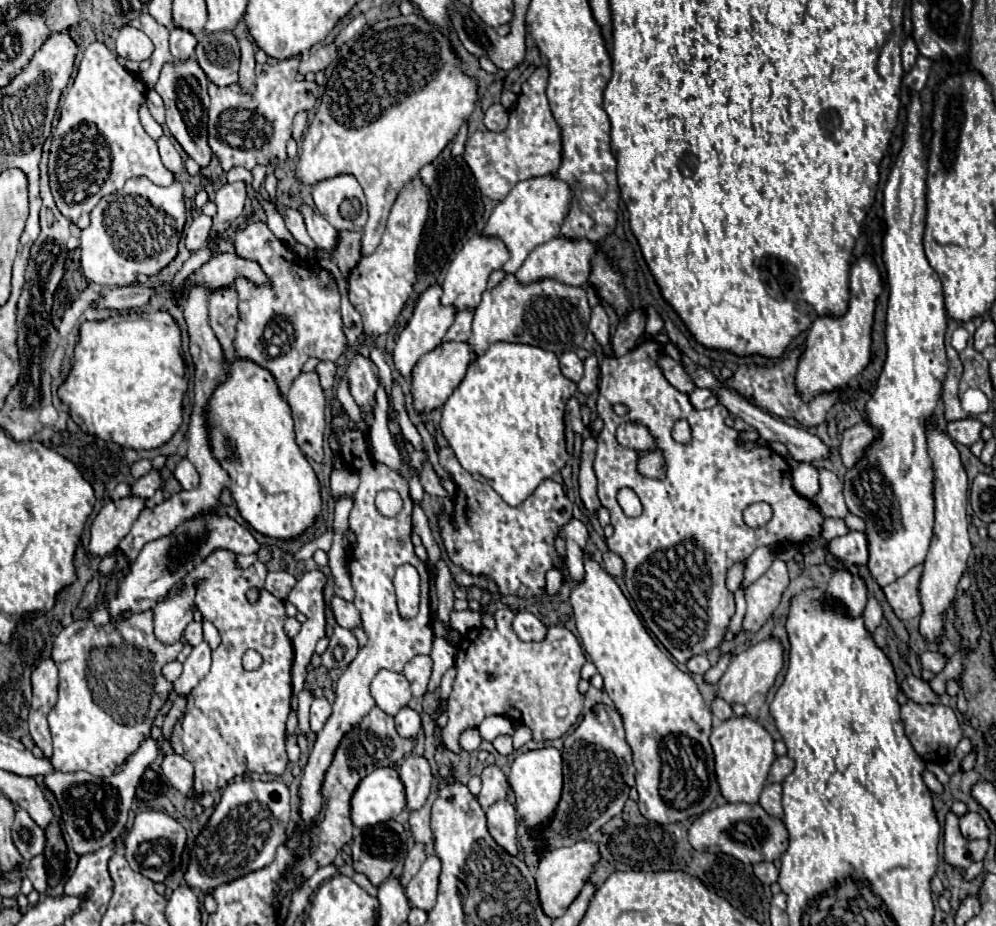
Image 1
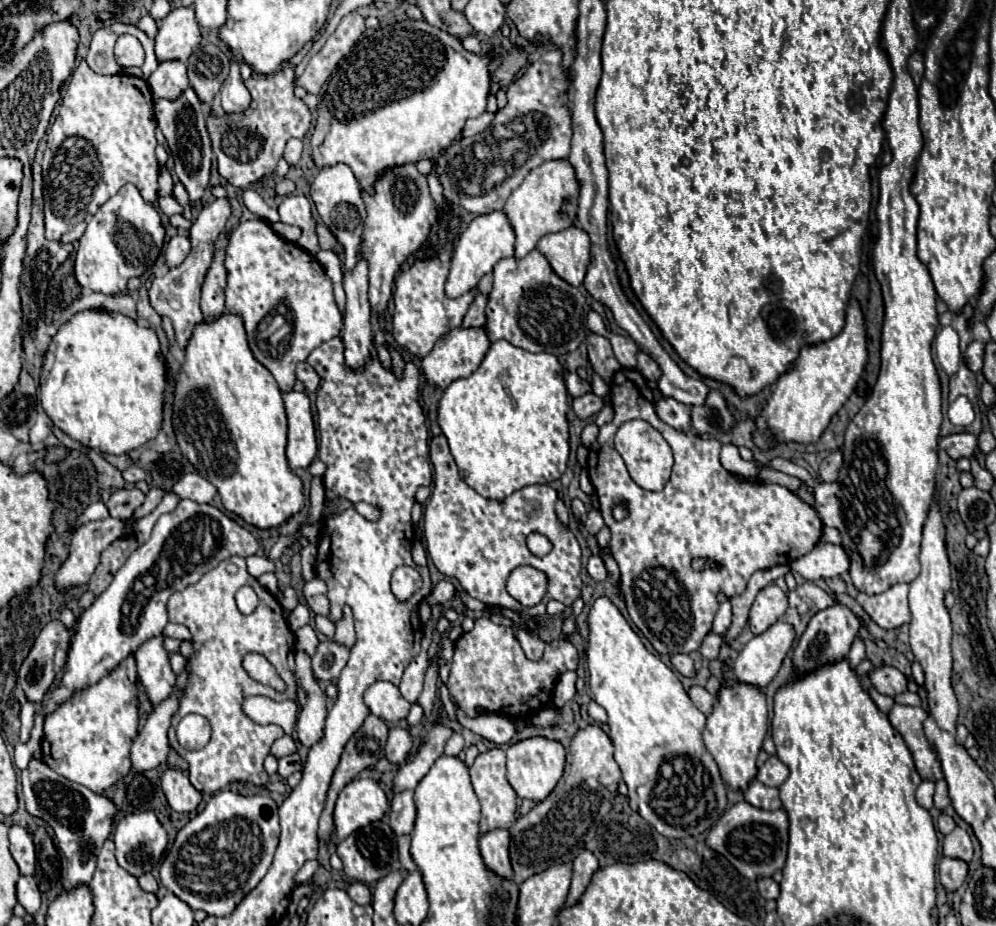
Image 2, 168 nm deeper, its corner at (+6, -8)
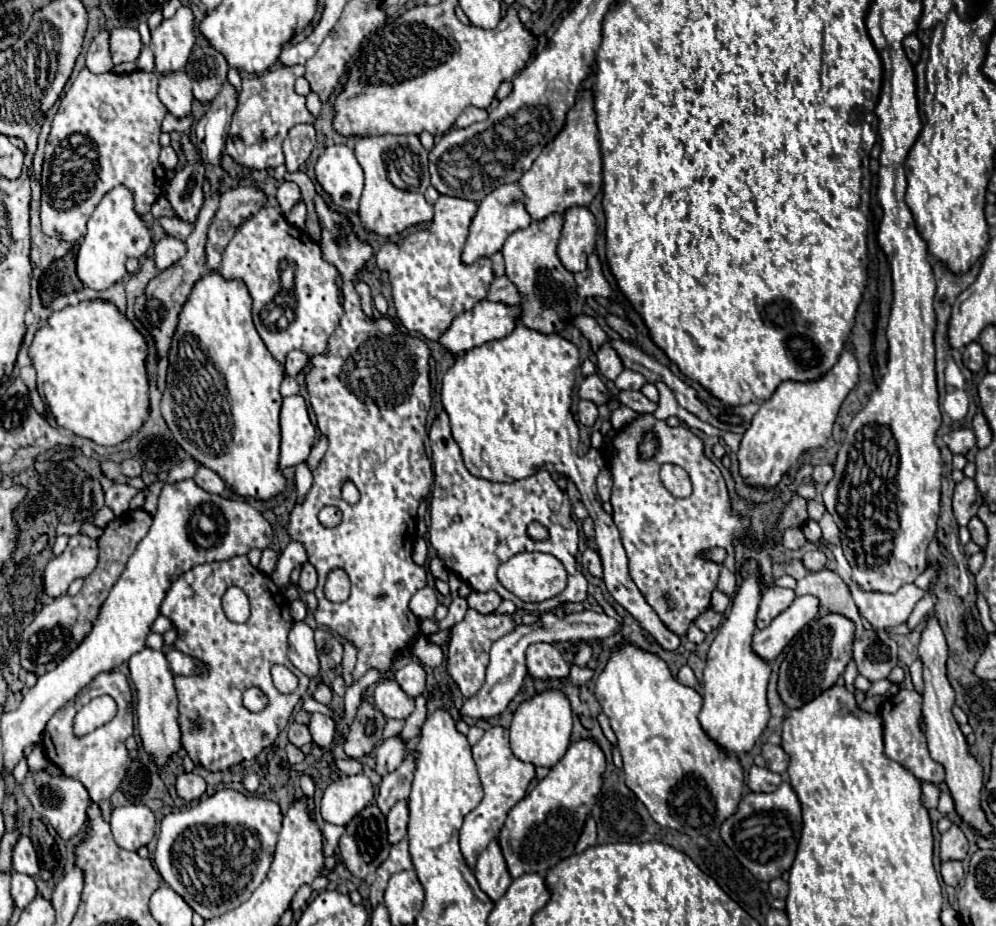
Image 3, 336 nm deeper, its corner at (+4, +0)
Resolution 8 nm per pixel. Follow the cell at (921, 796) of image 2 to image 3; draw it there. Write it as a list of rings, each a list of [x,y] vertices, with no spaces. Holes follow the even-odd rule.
[[[923,783],[921,785],[921,803],[923,803],[923,807],[935,809],[937,801],[939,801],[939,795],[941,795],[941,791],[939,791],[937,785],[933,785],[933,783]]]

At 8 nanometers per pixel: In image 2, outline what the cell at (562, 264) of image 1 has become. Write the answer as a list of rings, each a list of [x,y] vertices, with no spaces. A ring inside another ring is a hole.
[[[569,227],[559,233],[545,235],[537,243],[537,251],[549,261],[551,269],[569,285],[579,287],[585,279],[591,259],[591,241],[579,227]]]

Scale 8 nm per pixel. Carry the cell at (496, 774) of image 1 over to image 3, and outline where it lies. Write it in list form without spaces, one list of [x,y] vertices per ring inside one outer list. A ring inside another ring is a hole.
[[[491,727],[489,731],[485,731],[483,739],[473,747],[473,759],[475,759],[475,765],[477,765],[477,771],[479,771],[479,777],[485,789],[485,797],[471,813],[467,813],[463,827],[459,831],[461,853],[463,853],[465,863],[471,869],[479,853],[499,835],[499,829],[503,827],[503,821],[511,805],[515,805],[519,799],[527,795],[529,783],[535,779],[535,765],[523,763],[513,755],[509,747],[509,729],[505,727]]]

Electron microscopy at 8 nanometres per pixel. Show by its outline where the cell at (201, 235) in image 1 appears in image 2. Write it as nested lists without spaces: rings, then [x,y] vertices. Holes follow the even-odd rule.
[[[175,235],[175,237],[169,241],[169,245],[167,245],[167,253],[165,253],[167,265],[169,265],[169,267],[181,265],[181,261],[185,261],[185,257],[189,255],[189,249],[191,249],[189,237]]]

